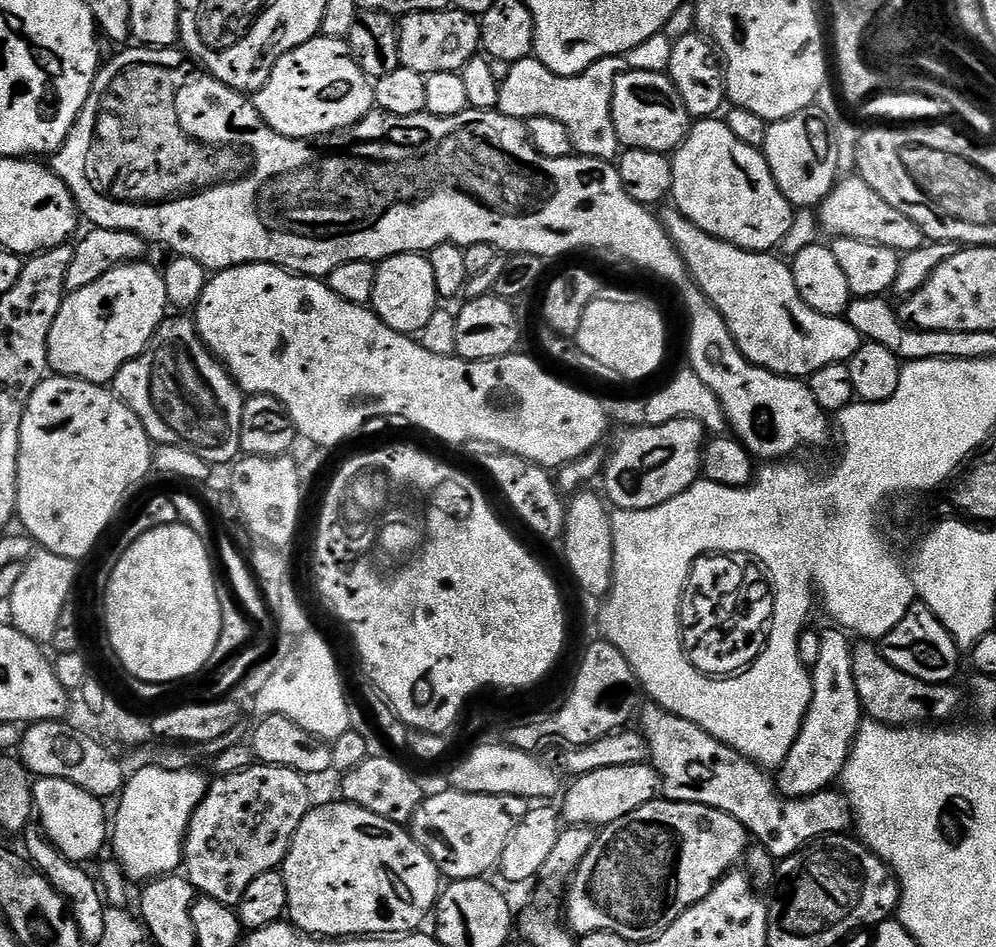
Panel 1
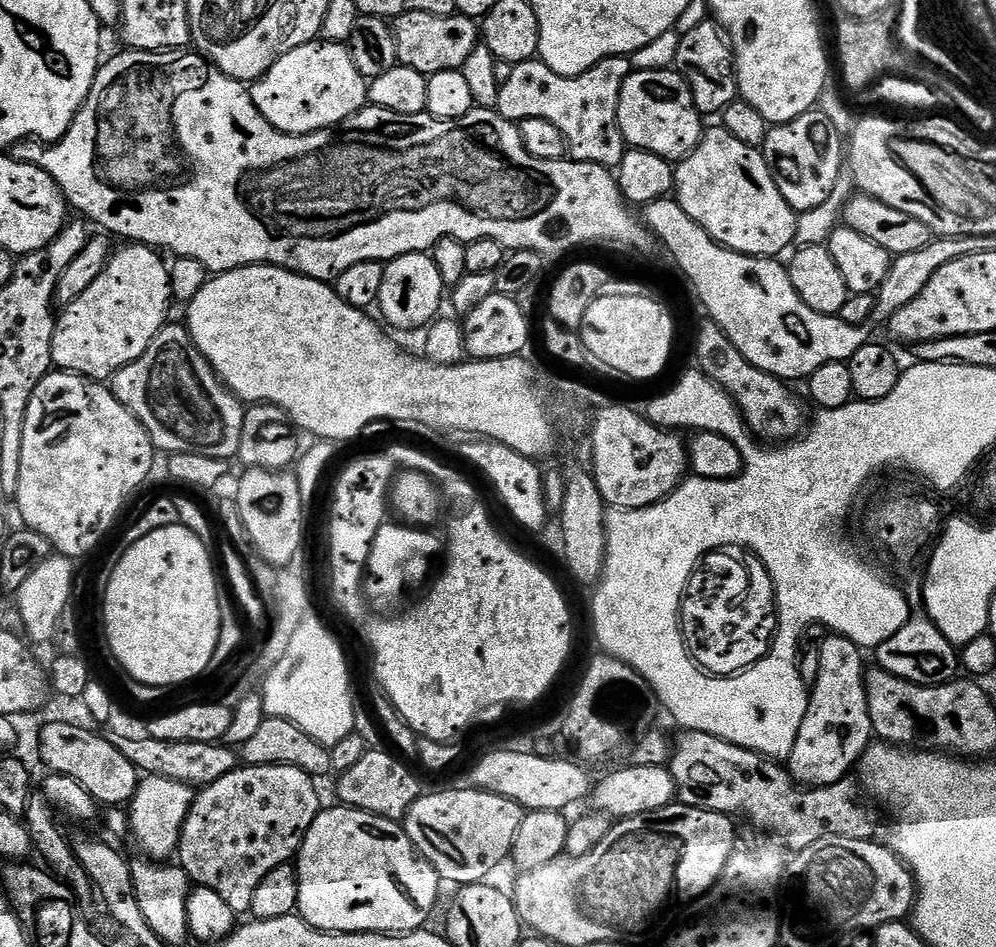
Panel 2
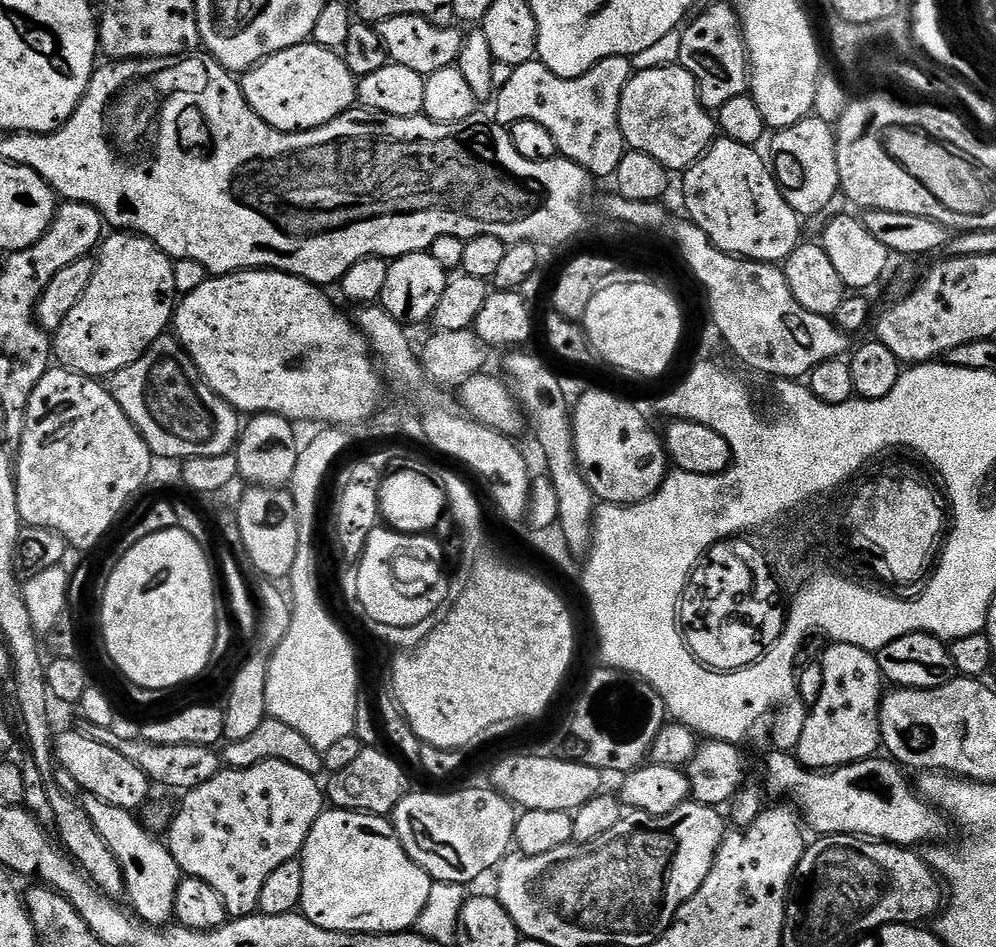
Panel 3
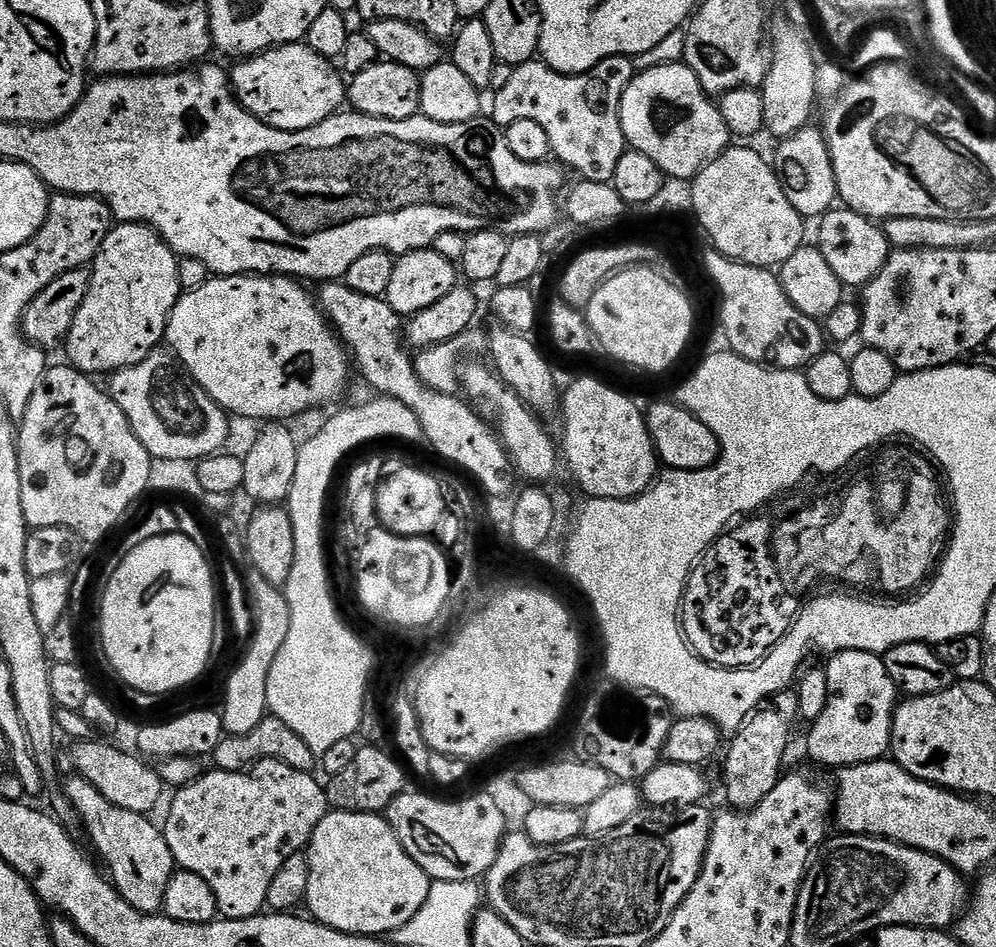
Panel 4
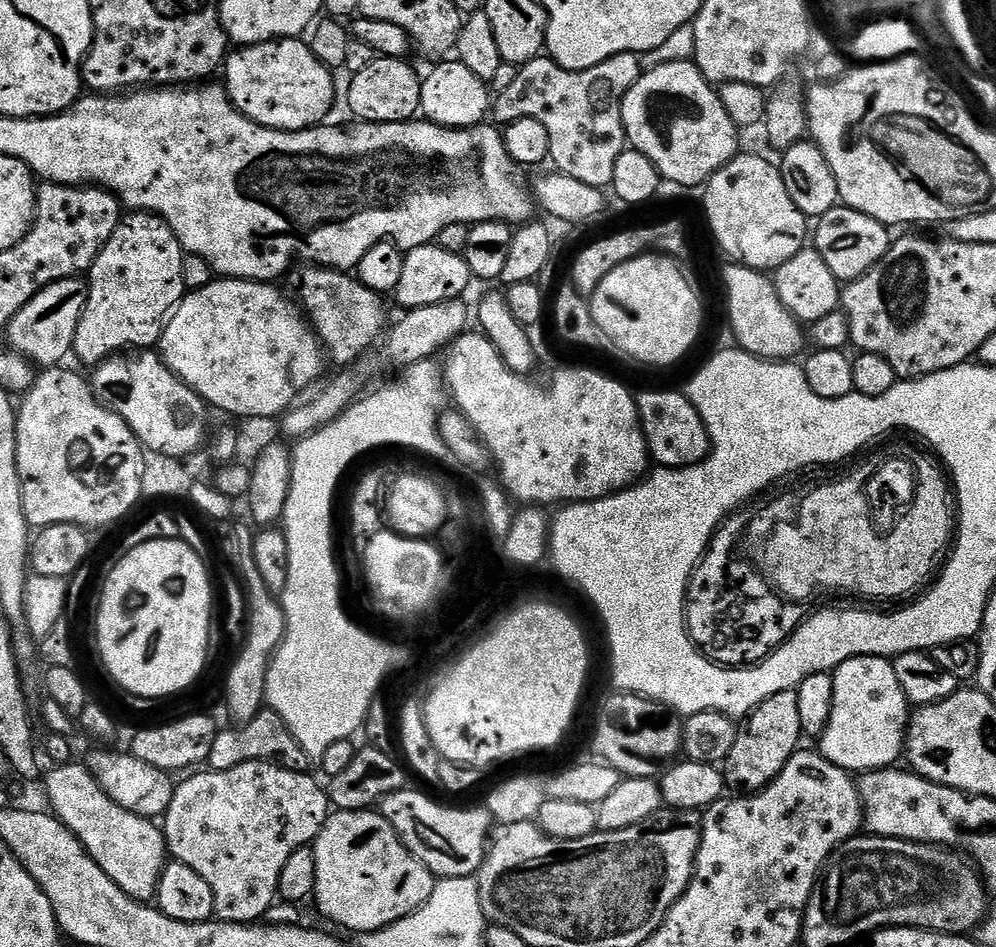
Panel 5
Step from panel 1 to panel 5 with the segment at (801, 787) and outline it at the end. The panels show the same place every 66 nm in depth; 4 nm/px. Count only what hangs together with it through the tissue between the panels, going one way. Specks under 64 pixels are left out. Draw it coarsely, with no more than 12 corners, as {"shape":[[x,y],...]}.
{"shape":[[892,660],[832,673],[818,751],[849,774],[901,759],[910,705]]}

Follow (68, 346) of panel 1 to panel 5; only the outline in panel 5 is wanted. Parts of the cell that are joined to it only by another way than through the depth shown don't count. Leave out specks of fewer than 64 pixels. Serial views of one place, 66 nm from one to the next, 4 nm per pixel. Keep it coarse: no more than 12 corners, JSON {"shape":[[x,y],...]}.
{"shape":[[136,210],[96,255],[75,359],[159,345],[186,253]]}

